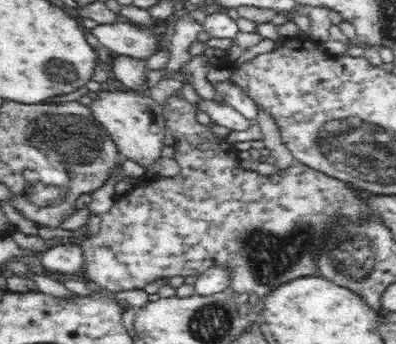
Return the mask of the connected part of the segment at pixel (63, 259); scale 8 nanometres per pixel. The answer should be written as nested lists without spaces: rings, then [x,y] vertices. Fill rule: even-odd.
[[[65,241],[62,245],[53,245],[46,252],[39,255],[44,269],[55,273],[80,273],[84,271],[86,260],[78,241]]]

